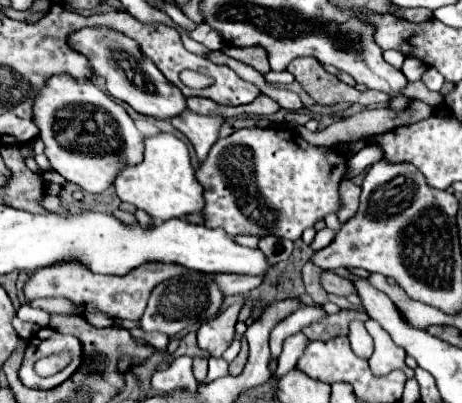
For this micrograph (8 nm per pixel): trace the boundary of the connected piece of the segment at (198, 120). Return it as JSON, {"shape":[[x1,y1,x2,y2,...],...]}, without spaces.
{"shape":[[185,110,179,116,173,116,169,122,189,138,189,142,195,148,197,158,205,160,209,148,219,138,219,126,223,124,223,120,225,118,219,114,203,116,203,114,195,114,191,110]]}

